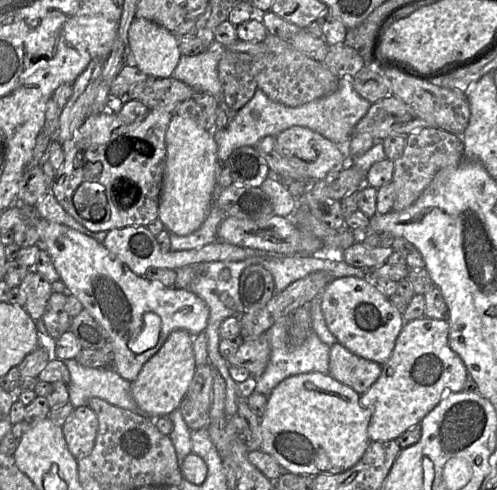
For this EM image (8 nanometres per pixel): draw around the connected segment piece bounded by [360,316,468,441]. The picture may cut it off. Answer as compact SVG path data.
M423 316L405 323L389 360L381 365L380 377L360 396L360 404L370 412L370 441L396 440L405 431L420 424L447 395L463 391L468 371L461 357L449 346L449 331L450 324L443 319Z

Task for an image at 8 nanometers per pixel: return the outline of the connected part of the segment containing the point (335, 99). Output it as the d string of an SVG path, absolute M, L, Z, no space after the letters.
M351 76L340 77L338 88L334 93L298 107L289 107L274 102L262 90L257 89L252 99L232 115L226 127L213 129L218 160L226 162L237 148L255 147L257 142L266 136L277 136L292 126L301 126L309 128L337 145L346 158L346 168L355 167L366 172L374 163L386 159L381 142L375 142L367 152L360 156L350 155L350 142L354 136L354 128L366 115L371 104L355 91Z

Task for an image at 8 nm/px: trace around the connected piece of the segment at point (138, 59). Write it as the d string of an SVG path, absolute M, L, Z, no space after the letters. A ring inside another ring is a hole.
M145 18L133 19L127 65L137 67L150 78L168 78L181 56L179 38L173 32Z

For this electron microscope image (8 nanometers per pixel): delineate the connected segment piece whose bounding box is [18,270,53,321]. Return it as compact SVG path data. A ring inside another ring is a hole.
M30 270L18 286L26 294L24 309L34 320L39 320L53 292L51 283L35 270Z

